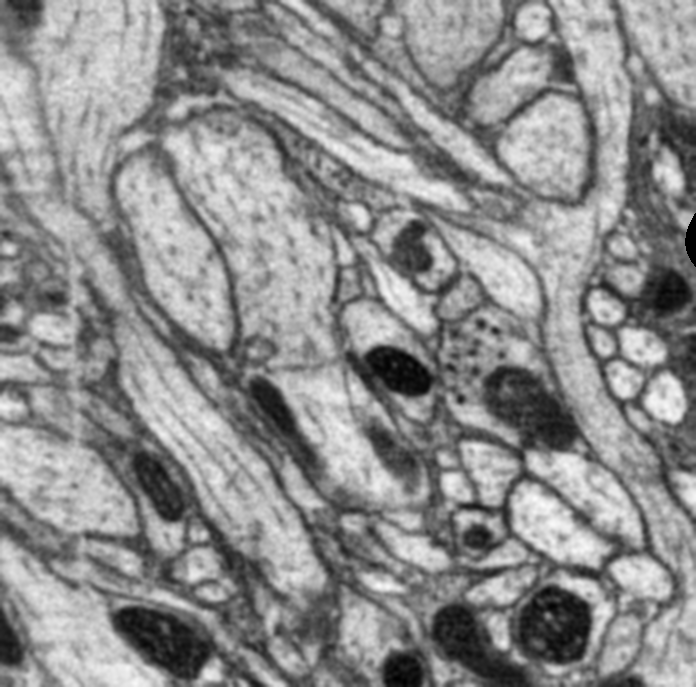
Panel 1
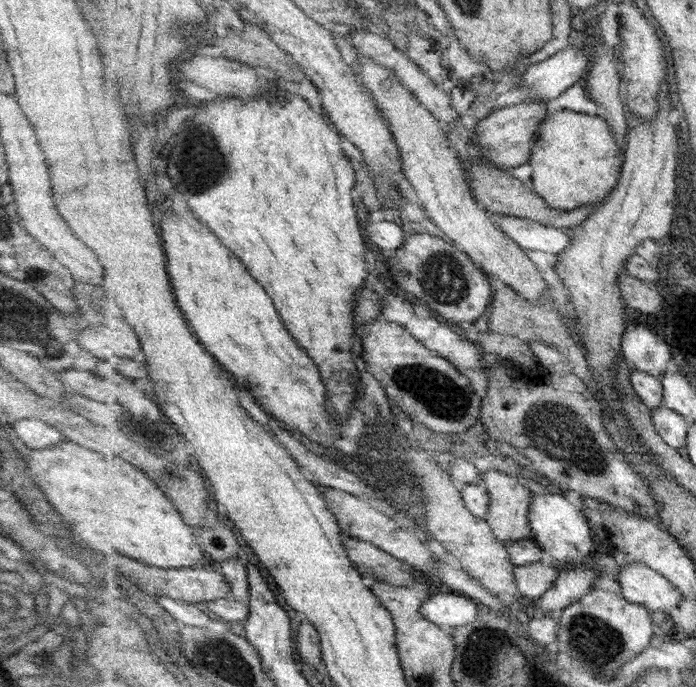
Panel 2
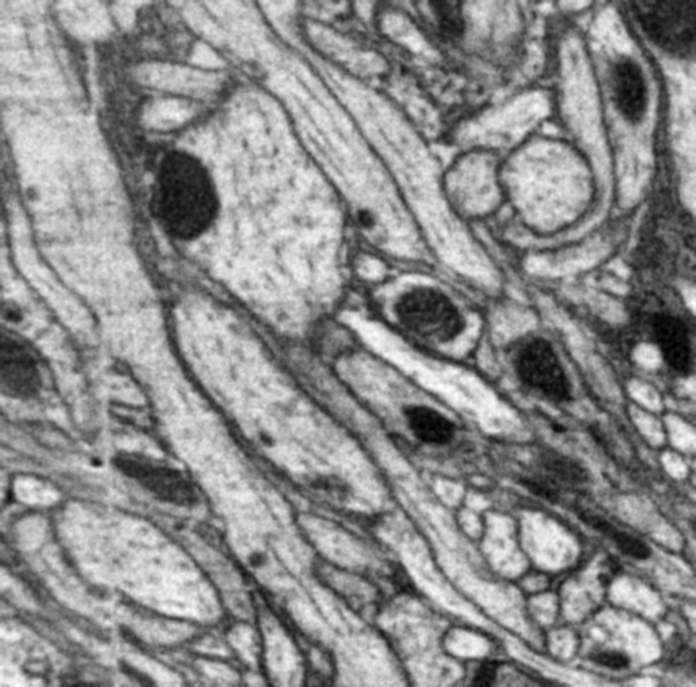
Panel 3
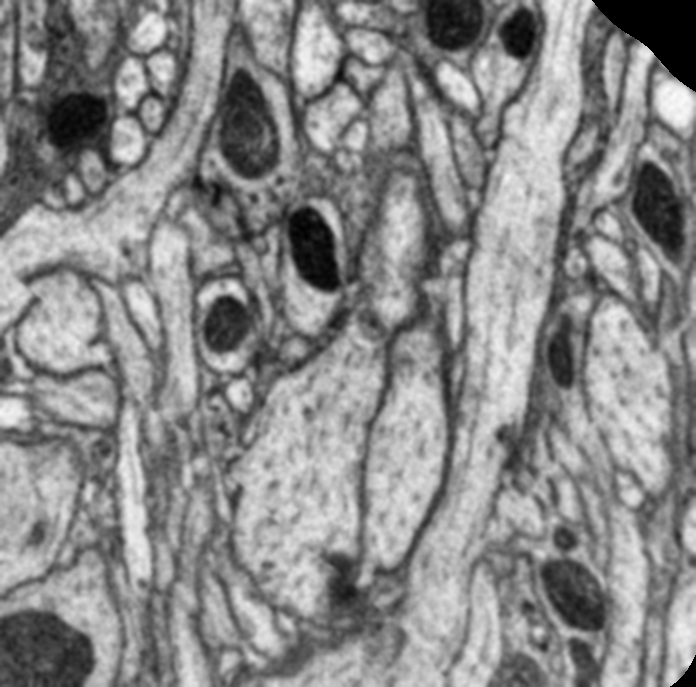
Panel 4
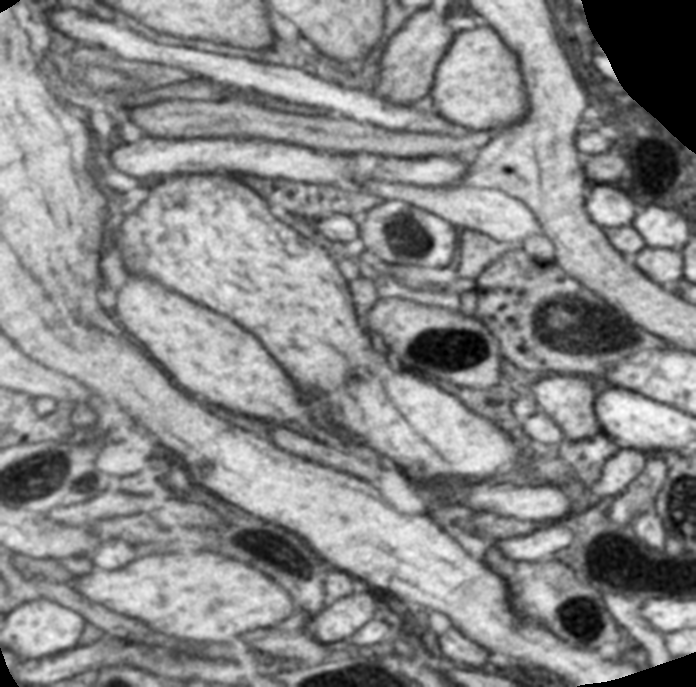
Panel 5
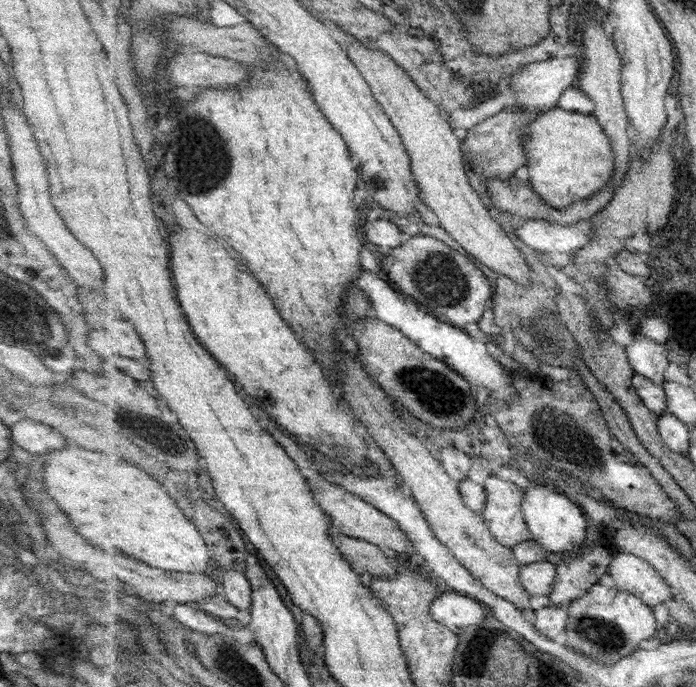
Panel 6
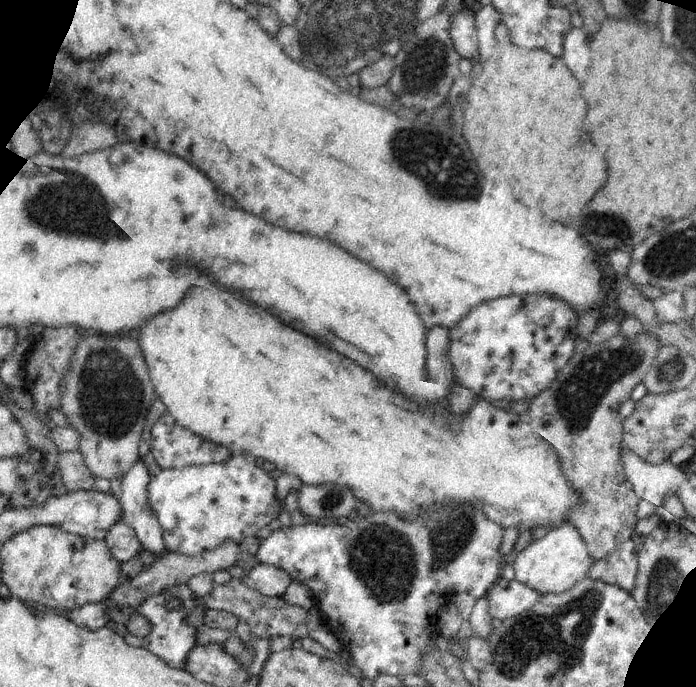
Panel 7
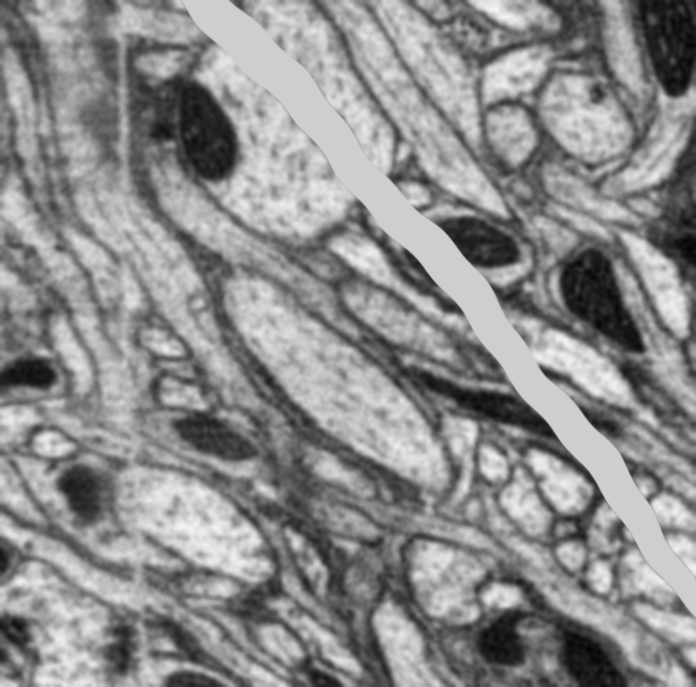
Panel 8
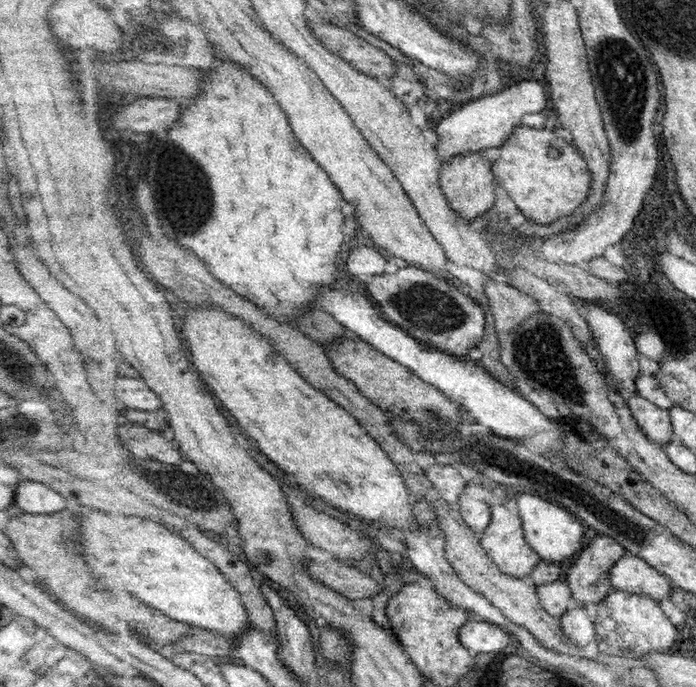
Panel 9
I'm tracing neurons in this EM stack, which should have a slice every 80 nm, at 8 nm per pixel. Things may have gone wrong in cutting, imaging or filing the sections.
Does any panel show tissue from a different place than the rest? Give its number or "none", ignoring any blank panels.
7

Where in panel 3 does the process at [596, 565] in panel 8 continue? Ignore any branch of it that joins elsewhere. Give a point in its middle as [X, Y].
[563, 641]

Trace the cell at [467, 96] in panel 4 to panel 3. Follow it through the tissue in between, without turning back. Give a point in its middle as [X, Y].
[462, 643]

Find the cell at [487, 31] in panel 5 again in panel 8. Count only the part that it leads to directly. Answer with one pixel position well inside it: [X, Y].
[584, 118]

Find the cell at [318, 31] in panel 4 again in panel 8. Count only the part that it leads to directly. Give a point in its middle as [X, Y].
[565, 487]

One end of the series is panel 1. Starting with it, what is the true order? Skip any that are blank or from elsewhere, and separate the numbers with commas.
1, 5, 4, 2, 6, 3, 9, 8

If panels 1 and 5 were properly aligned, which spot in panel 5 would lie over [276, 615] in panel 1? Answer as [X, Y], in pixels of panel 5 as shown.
[442, 623]

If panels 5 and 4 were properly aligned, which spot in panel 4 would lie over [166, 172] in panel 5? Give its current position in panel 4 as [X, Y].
[258, 586]

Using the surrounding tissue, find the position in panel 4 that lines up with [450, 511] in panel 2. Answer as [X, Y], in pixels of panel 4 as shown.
[382, 151]

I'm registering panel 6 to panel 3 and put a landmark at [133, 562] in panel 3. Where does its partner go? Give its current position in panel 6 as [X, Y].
[132, 516]

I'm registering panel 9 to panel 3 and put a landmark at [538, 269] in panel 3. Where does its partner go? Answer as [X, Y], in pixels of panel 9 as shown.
[538, 260]

